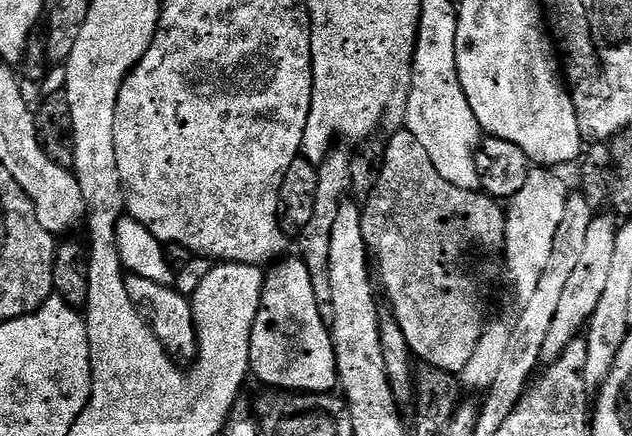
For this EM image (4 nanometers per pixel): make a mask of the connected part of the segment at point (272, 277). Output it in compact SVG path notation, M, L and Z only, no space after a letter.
M280 259L263 278L259 313L251 331L251 372L271 390L331 392L337 384L331 329L321 320L306 262L287 259Z

